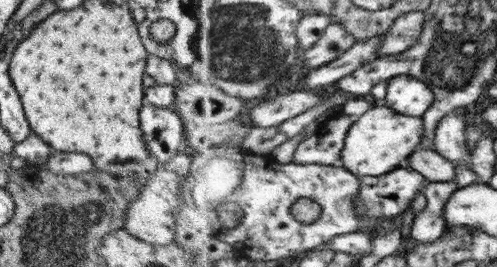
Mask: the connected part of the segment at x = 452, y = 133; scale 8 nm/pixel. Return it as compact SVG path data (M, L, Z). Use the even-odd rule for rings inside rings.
M452 113L451 116L445 117L441 121L439 128L436 129L437 141L435 144L435 150L443 157L450 159L457 166L467 166L473 173L477 174L474 169L472 169L472 155L469 151L469 146L467 146L467 131L470 130L465 121L465 115L457 115L457 113Z

